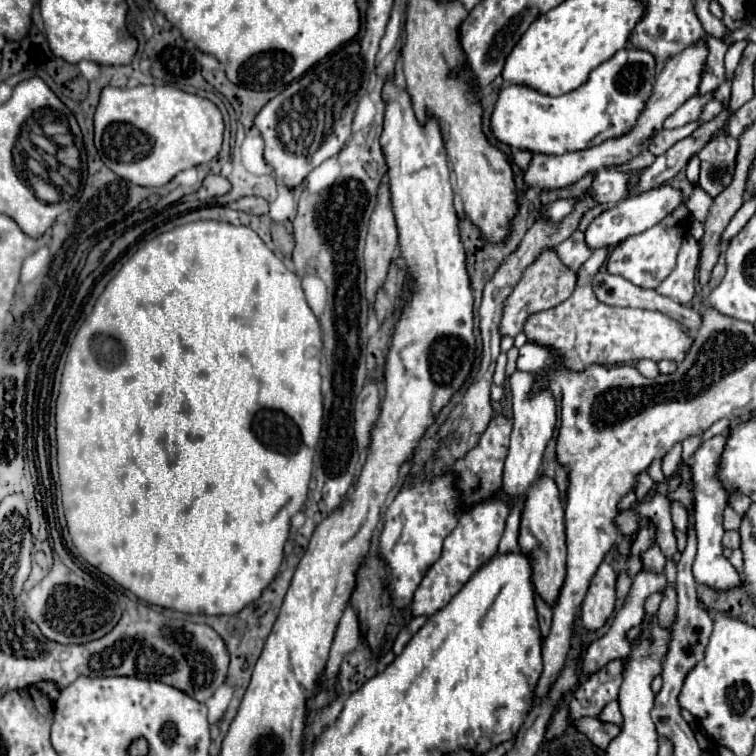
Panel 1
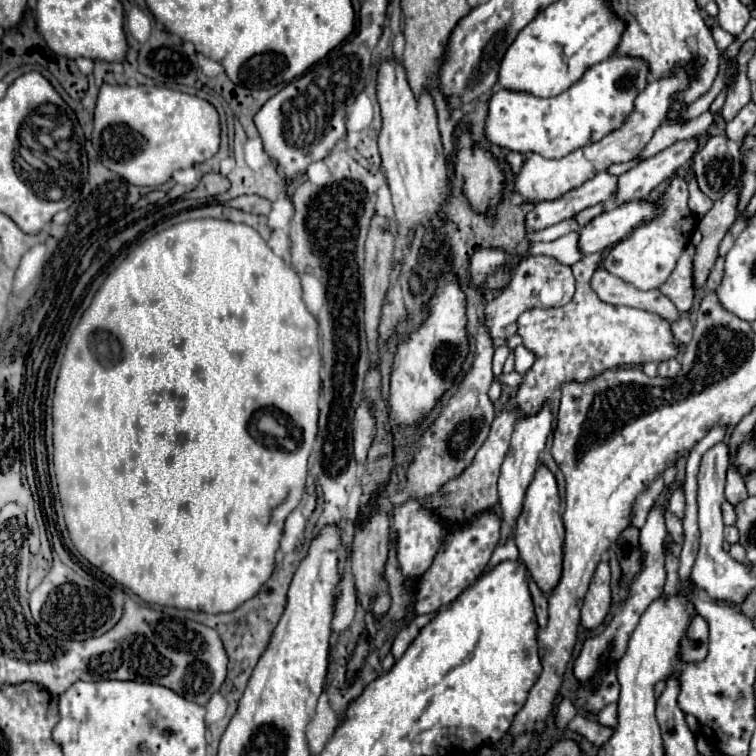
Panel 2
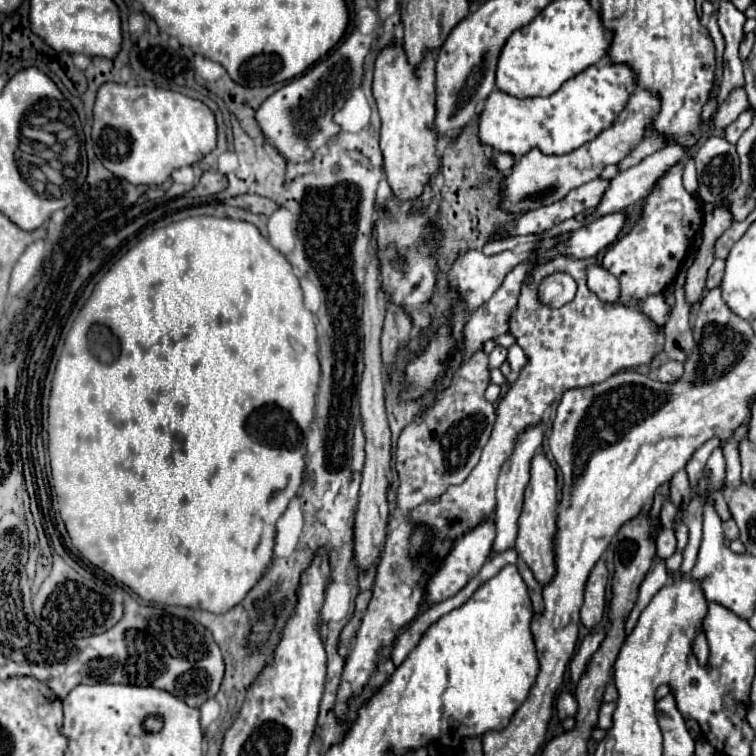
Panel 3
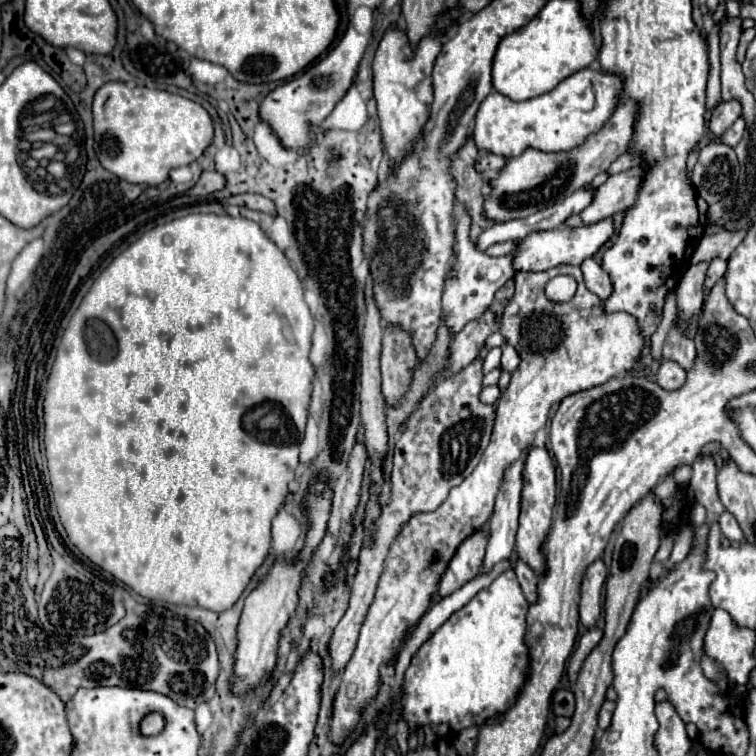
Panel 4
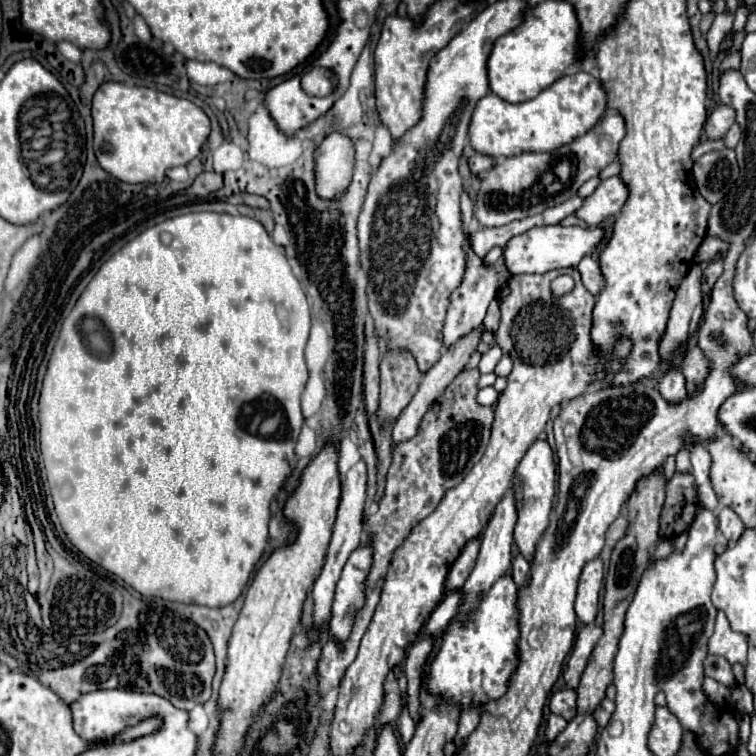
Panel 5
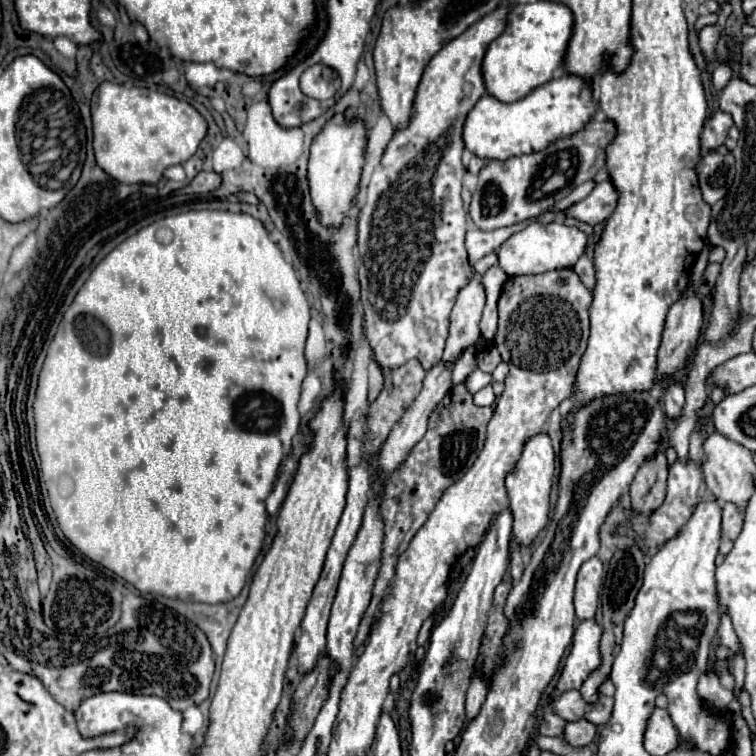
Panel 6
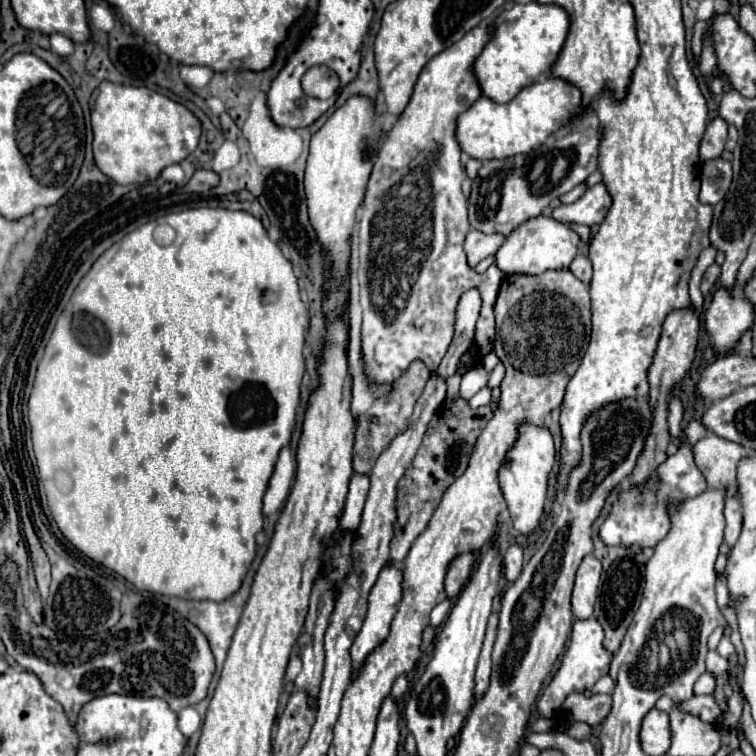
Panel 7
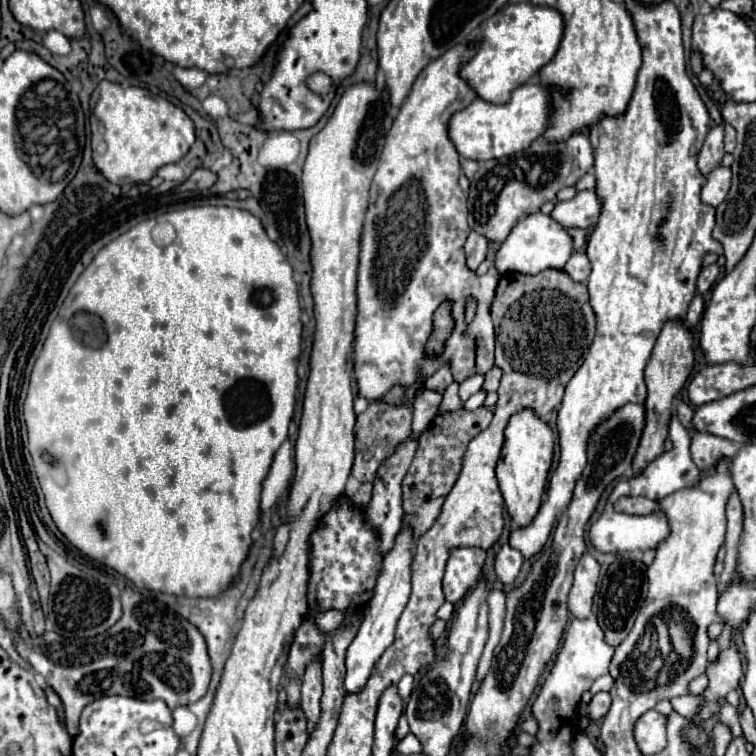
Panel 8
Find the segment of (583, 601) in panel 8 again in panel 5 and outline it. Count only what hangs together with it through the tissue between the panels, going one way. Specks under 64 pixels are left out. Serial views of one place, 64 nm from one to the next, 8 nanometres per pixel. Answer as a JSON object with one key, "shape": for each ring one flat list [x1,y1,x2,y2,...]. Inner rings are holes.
{"shape":[[594,558,582,568,578,582,578,596,574,602,576,616,582,624,592,624,598,614,602,580,604,580,604,564,600,558]]}

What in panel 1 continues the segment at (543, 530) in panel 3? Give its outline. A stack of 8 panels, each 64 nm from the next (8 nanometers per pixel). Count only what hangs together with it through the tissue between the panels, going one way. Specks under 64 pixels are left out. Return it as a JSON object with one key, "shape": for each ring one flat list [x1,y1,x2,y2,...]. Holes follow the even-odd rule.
{"shape":[[540,476,536,484,526,492,522,518,520,518,520,534,518,534,520,552,530,558,532,566,532,582,538,594,554,604,566,576,566,536,564,536,564,508,558,496,558,488,552,478]]}

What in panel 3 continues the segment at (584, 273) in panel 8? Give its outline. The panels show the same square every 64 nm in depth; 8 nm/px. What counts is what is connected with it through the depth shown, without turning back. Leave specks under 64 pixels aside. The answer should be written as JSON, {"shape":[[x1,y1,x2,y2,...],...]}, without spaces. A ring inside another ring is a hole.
{"shape":[[590,264,586,268,586,278,588,278,588,288,604,302,614,302,620,294,620,286,618,280,606,272,600,264]]}

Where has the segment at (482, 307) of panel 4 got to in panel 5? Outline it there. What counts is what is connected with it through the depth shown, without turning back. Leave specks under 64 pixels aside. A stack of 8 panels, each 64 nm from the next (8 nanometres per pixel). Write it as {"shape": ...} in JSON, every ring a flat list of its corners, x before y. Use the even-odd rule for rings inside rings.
{"shape":[[464,192,462,194,462,222,464,222,464,228,468,226,468,220,474,218,474,204,470,200,470,196],[466,230,466,244,464,244,464,250,466,250,466,274,464,274,464,280,462,284,452,292,450,296,450,308,448,308,448,314,446,314,446,324,444,324,444,348,448,350,452,344,456,344,462,336,474,332,480,328,484,316,486,316,486,308,490,304,490,300,498,294,498,288,504,286,510,278,508,270,504,264,498,264,498,266,484,266,482,264,482,258,478,258,470,244,468,244,468,230]]}

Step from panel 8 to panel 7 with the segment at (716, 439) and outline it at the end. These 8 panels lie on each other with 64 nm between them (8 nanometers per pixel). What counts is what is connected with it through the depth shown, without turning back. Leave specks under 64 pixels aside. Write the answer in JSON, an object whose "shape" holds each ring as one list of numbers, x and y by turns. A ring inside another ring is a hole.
{"shape":[[706,434,694,444,692,452,696,466,704,474,710,488,736,488,736,464,748,454,746,448,720,436]]}

